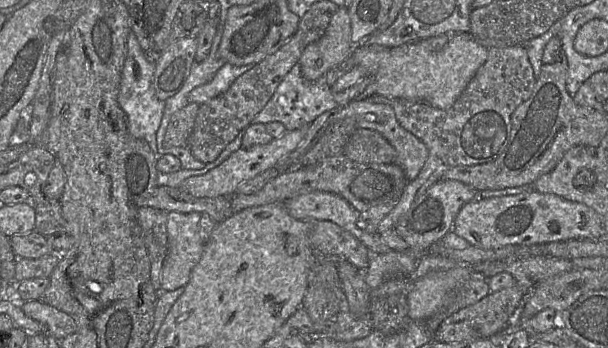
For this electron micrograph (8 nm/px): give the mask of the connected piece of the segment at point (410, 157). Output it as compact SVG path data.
M369 99L352 100L347 106L333 110L330 124L338 124L346 118L354 118L357 129L371 129L378 131L396 150L395 165L404 172L407 180L413 181L420 173L428 159L427 146L411 132L404 129L397 121L391 106L372 102Z

